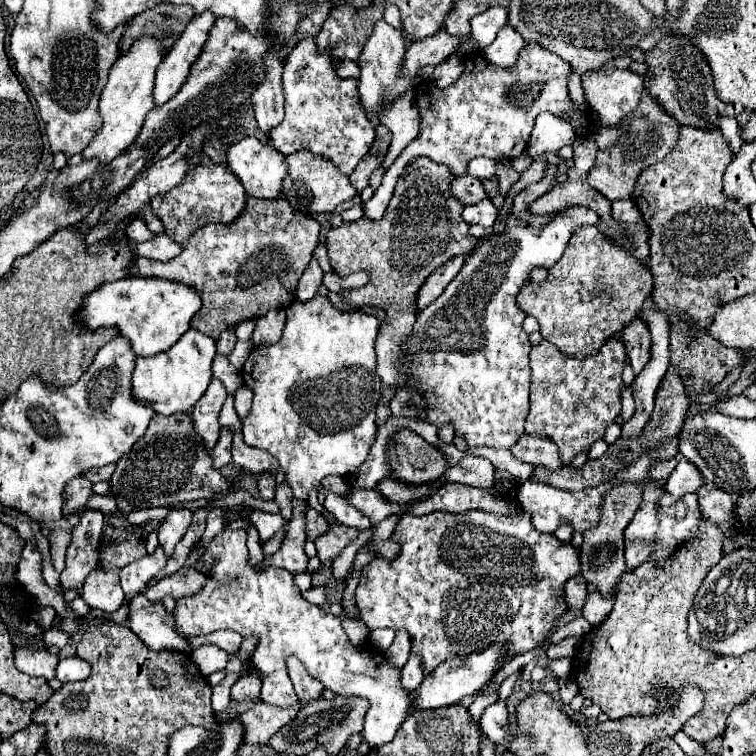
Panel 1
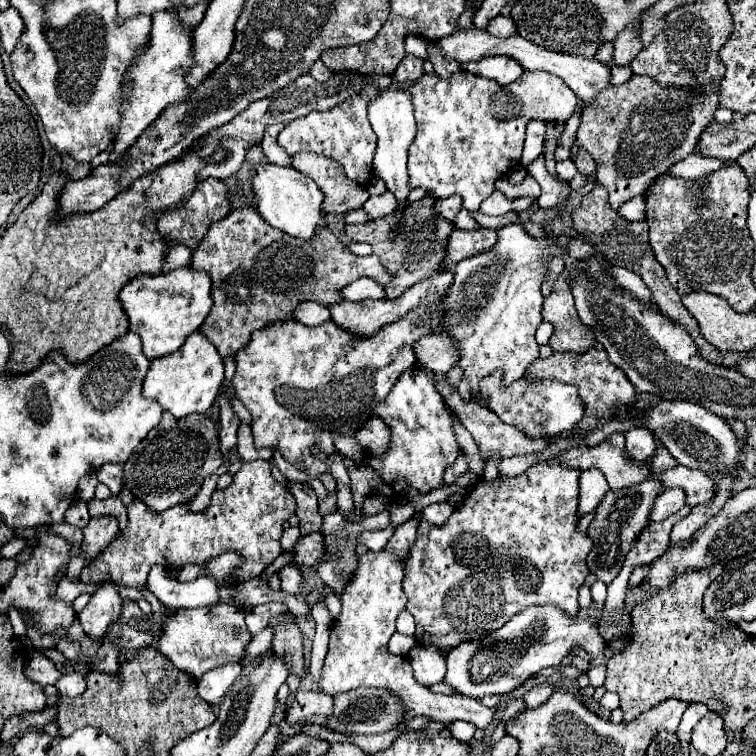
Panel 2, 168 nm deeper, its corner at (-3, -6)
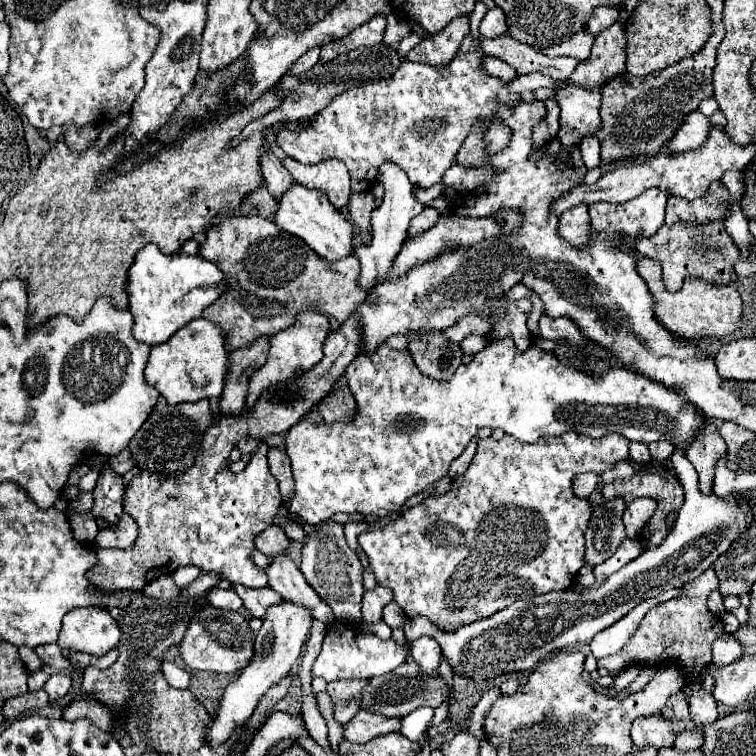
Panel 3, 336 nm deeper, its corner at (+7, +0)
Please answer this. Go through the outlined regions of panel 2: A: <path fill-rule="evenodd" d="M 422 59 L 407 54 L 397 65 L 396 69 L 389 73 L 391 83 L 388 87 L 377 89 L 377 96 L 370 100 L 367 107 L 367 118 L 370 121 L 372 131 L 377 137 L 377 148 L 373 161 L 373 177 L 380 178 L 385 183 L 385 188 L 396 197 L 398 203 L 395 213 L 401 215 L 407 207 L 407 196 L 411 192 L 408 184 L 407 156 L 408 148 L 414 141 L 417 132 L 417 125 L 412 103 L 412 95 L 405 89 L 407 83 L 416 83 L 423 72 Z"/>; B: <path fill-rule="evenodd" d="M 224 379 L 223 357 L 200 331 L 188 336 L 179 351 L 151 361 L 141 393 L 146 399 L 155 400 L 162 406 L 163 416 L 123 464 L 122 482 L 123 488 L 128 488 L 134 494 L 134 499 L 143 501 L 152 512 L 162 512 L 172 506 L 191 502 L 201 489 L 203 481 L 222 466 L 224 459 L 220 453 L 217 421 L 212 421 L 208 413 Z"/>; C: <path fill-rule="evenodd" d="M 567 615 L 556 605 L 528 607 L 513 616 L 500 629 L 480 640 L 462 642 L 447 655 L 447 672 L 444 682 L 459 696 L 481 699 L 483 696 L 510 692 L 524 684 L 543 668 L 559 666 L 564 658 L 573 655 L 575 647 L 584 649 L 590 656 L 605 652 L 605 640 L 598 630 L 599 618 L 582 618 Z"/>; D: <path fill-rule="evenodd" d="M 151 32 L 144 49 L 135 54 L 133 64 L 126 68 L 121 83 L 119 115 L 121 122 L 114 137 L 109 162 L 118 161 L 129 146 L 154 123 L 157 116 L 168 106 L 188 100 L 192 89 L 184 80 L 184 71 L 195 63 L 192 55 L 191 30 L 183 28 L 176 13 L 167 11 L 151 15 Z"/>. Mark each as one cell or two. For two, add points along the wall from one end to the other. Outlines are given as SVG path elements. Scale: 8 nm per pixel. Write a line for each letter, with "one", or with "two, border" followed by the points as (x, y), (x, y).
A: one
B: two, border (163, 411), (169, 411), (176, 418), (194, 412), (205, 412), (207, 414)
C: one
D: one

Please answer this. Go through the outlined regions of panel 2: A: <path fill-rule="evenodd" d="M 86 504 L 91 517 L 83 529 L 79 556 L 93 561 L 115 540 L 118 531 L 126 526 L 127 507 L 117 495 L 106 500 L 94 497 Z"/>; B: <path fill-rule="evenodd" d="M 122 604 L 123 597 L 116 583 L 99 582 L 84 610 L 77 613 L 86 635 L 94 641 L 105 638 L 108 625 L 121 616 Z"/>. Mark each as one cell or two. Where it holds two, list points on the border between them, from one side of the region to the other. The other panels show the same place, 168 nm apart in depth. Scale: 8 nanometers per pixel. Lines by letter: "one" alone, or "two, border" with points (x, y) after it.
A: two, border (91, 517), (96, 514), (110, 514), (115, 518), (120, 529)
B: one

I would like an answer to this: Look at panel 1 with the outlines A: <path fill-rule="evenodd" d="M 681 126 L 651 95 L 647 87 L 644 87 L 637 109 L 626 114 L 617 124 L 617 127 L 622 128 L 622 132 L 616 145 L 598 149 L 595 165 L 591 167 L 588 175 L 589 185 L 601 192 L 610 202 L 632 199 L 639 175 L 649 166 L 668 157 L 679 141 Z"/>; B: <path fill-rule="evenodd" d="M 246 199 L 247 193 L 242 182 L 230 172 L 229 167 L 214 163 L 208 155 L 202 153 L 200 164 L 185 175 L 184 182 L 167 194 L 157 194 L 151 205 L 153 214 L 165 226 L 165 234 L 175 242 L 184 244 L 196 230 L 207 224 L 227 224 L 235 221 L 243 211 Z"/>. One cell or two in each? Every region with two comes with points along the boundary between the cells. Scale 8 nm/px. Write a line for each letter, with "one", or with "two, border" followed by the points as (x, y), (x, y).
A: one
B: one

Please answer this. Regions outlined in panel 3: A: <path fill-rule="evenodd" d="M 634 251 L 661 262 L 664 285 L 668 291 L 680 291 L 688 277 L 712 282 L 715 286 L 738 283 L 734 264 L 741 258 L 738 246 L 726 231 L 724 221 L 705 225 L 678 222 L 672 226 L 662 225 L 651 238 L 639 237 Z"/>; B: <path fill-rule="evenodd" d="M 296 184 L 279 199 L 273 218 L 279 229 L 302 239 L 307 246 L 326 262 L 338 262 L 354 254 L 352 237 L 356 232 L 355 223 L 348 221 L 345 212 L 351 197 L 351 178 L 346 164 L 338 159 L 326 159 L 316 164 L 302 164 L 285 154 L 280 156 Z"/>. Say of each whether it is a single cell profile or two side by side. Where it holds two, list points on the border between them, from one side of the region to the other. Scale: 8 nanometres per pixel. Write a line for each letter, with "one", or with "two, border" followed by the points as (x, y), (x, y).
A: one
B: two, border (296, 183), (323, 191), (329, 200), (343, 212)

